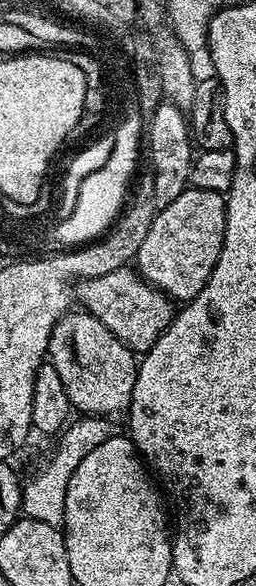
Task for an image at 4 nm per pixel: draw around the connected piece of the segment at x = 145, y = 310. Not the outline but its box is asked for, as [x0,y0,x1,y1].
[74,267,174,355]

